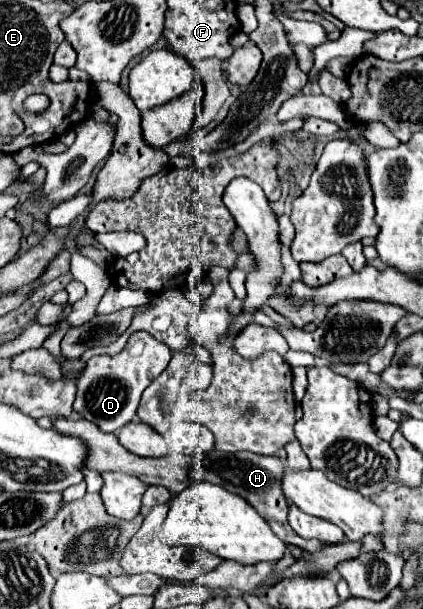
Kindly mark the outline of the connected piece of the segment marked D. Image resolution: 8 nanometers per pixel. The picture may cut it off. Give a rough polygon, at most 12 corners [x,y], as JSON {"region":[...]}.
{"region":[[133,333],[87,361],[73,409],[105,433],[137,419],[141,393],[171,361]]}

